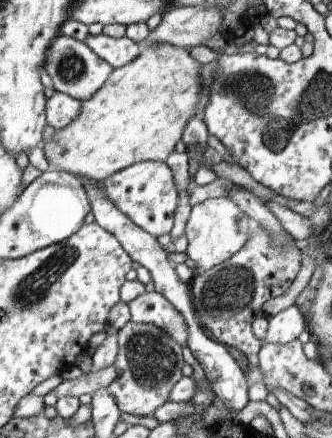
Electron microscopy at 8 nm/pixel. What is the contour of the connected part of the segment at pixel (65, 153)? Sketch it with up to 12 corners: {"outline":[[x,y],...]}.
{"outline":[[143,47],[44,143],[102,182],[164,162],[202,99],[188,47]]}

